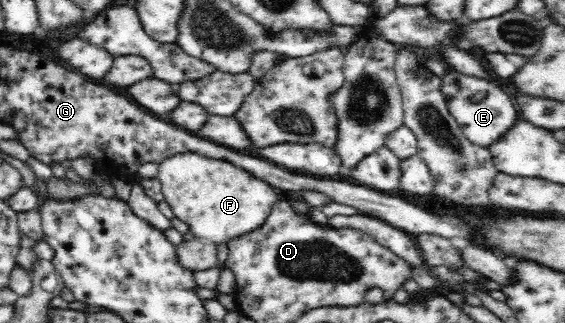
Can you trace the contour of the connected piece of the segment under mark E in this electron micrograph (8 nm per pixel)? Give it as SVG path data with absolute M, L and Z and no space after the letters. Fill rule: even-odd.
M455 70L441 76L442 93L445 95L450 114L456 118L466 139L480 147L488 148L494 141L504 137L518 121L518 111L508 93L504 93L494 83L484 79L468 77Z

